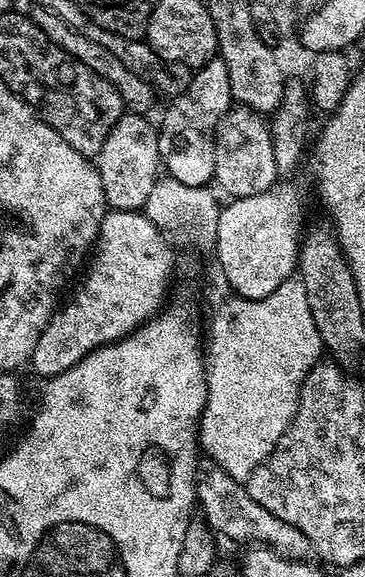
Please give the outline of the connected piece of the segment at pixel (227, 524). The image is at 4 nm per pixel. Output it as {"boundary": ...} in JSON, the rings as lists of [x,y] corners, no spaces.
{"boundary":[[[209,466],[198,473],[196,484],[196,503],[201,508],[206,524],[218,537],[226,536],[229,540],[238,540],[241,546],[260,546],[278,552],[289,560],[306,559],[310,555],[311,545],[307,537],[281,518],[275,518],[255,498],[251,498],[248,487],[242,481],[231,478],[221,468]]]}

